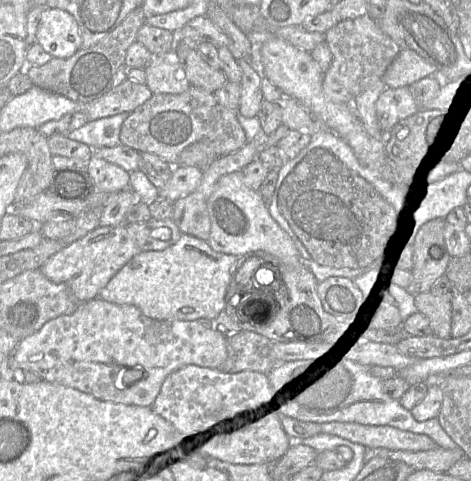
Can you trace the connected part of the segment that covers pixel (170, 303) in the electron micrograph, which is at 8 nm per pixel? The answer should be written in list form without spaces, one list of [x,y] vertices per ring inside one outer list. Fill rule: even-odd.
[[[183,234],[170,247],[161,251],[141,251],[125,264],[103,287],[98,298],[110,303],[131,305],[145,316],[157,320],[212,320],[225,307],[229,284],[237,270],[237,257],[214,251],[207,241]]]

